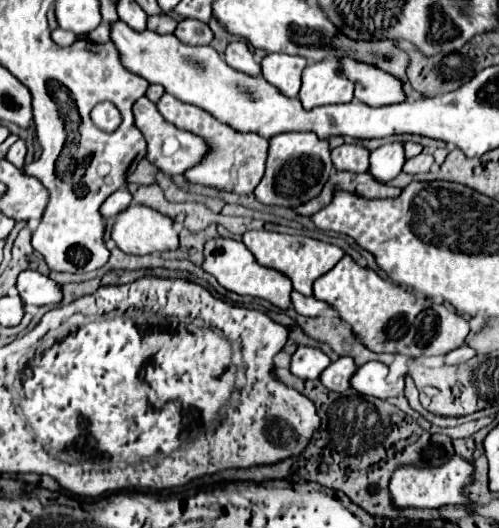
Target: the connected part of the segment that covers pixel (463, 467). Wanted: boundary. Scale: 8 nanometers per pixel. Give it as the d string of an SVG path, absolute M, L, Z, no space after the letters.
M451 456L443 466L439 468L419 468L419 466L401 466L395 470L389 490L391 498L399 508L441 508L445 504L465 504L467 498L463 498L463 488L471 482L473 466L471 462Z

